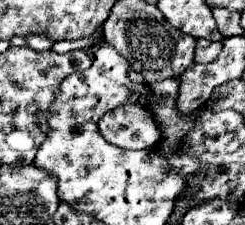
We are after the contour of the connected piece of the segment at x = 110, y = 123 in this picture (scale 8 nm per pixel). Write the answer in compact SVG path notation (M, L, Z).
M138 103L105 113L98 128L106 141L122 149L152 149L160 141L152 115Z

